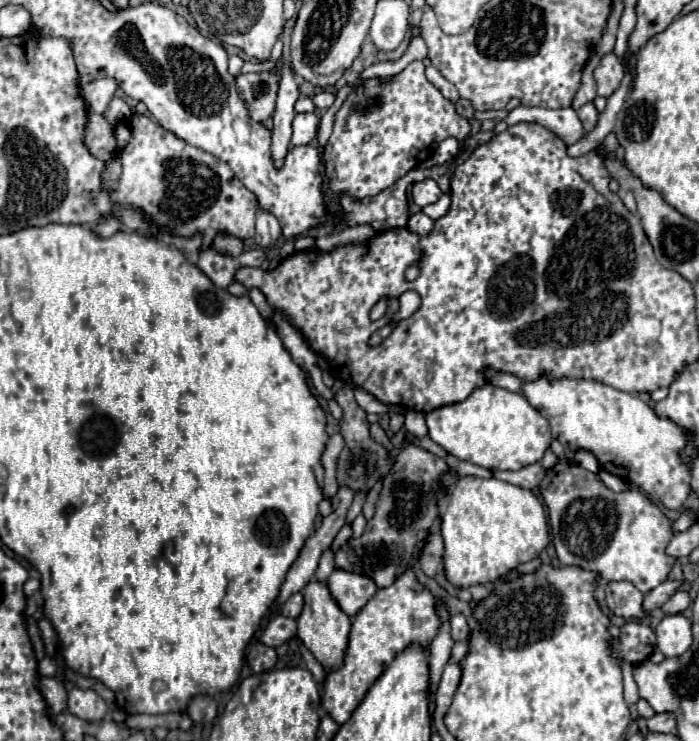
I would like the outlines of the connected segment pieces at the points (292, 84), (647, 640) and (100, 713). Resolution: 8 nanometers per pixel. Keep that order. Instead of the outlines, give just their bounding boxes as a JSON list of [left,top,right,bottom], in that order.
[[272,63,298,167],[612,621,656,663],[66,687,108,721]]

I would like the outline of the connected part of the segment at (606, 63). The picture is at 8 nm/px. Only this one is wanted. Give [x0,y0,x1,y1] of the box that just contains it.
[594,53,624,97]

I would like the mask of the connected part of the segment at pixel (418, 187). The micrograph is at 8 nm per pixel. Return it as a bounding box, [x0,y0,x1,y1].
[412,179,442,207]

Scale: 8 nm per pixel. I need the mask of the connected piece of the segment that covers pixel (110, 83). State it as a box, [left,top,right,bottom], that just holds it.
[80,79,118,111]

